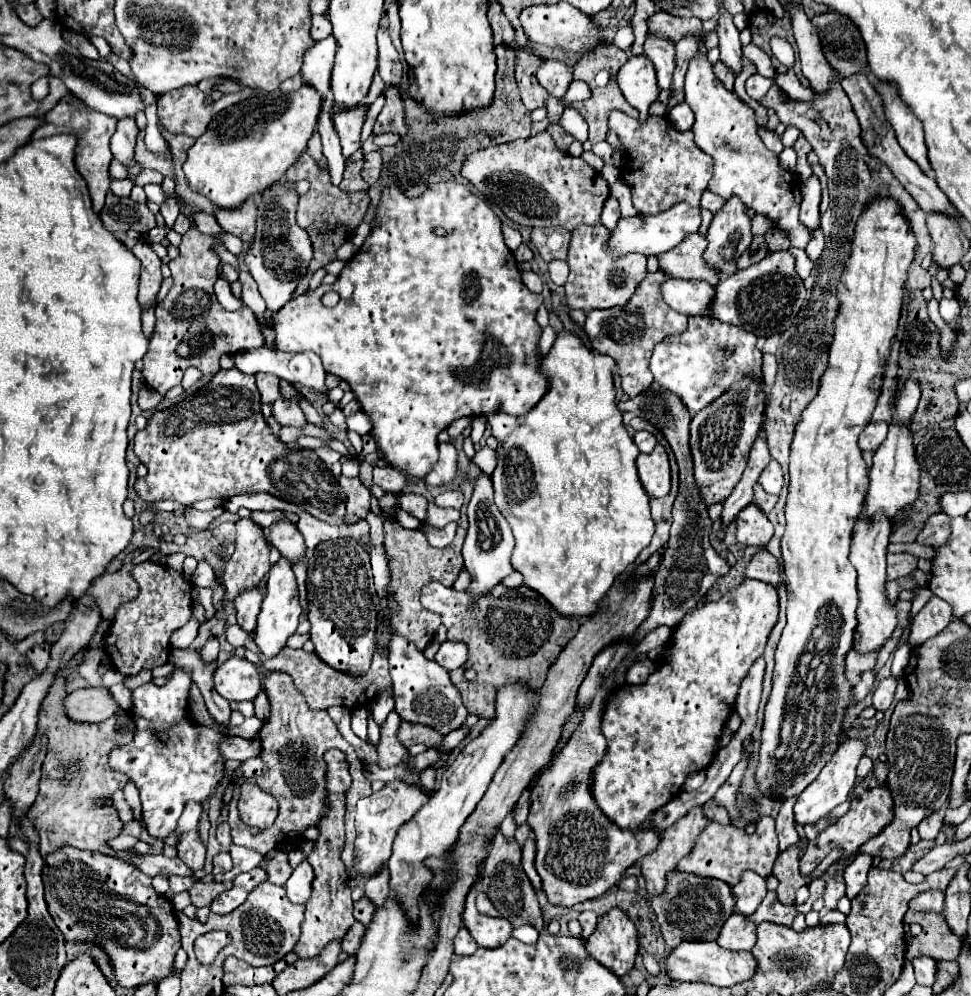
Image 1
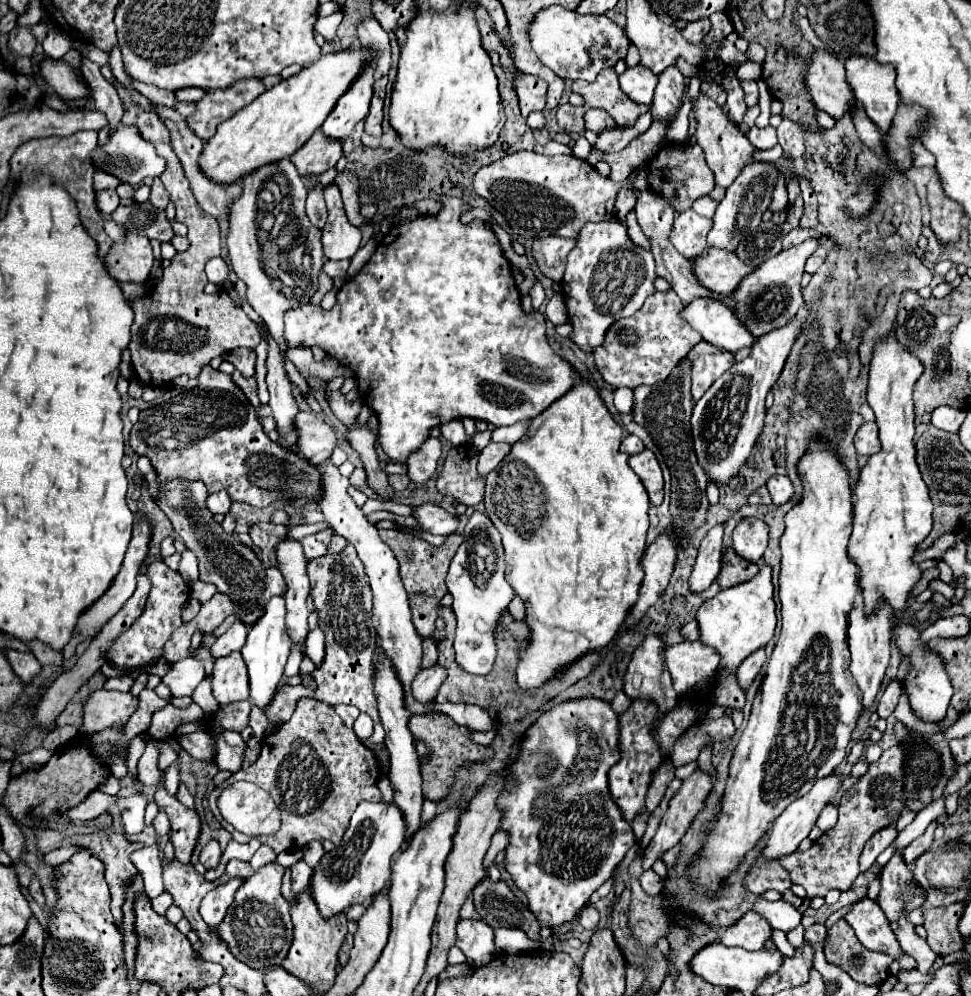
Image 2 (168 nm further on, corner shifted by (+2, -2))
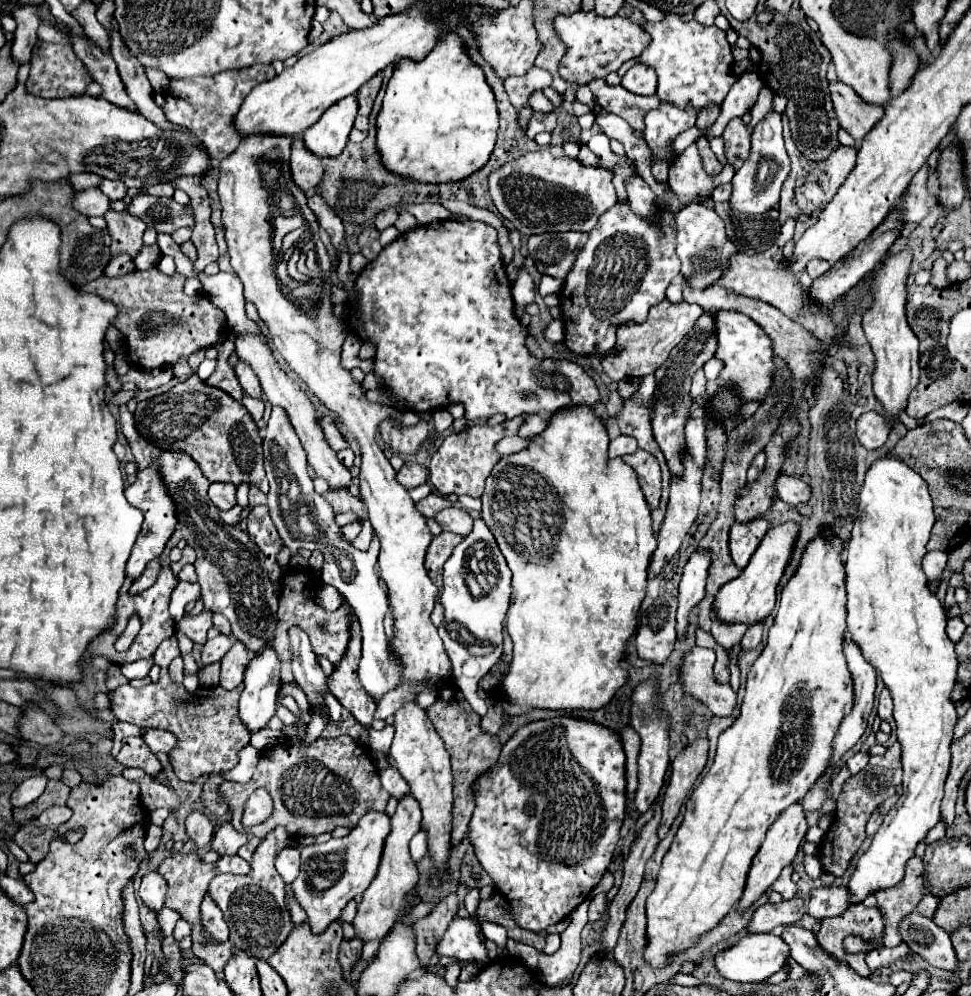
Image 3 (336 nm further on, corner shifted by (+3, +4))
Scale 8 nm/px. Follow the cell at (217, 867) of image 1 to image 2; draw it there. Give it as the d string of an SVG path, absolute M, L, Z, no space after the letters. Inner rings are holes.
M211 841L211 843L207 843L207 845L203 847L199 861L201 861L201 865L203 865L205 869L215 869L215 867L219 865L219 861L221 861L221 853L223 853L223 851L221 851L219 843L217 843L217 841Z

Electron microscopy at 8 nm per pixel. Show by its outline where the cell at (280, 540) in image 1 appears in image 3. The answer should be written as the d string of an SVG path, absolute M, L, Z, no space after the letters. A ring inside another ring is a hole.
M292 627L290 629L290 645L294 651L292 669L294 669L296 683L306 693L308 703L310 703L310 711L322 711L322 717L326 721L328 719L328 705L324 701L324 693L328 691L328 685L326 685L326 675L322 673L322 667L318 665L316 655L312 653L310 639L302 629Z

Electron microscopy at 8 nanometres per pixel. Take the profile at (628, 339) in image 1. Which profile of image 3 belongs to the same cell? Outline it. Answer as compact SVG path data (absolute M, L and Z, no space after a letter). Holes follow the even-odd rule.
M662 301L654 305L648 313L648 319L642 325L622 325L618 329L618 345L622 347L620 355L616 357L606 357L602 359L604 373L612 381L622 381L622 379L638 379L654 373L670 355L670 351L680 343L680 339L694 327L696 319L702 315L700 305L690 305L690 303L678 303L672 305L670 301Z

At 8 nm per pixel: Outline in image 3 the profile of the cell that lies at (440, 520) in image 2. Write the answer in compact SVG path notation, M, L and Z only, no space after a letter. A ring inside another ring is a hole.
M460 507L442 509L434 519L440 523L444 531L452 531L462 537L466 537L472 531L472 523L474 523L474 519L470 519L470 515Z

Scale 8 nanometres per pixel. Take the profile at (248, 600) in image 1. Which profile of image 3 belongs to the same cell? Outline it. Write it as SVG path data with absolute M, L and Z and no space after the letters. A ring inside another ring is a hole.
M218 635L216 639L208 639L204 649L202 649L202 665L210 665L216 663L224 657L224 653L232 647L236 639L232 639L232 635Z

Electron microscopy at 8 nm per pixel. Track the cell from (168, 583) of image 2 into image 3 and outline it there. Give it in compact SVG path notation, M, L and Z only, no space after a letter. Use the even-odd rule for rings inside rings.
M164 567L164 569L160 571L156 583L154 583L150 589L142 591L142 593L136 595L136 597L134 597L134 595L122 595L122 597L118 599L118 619L116 619L114 629L112 629L112 631L106 631L104 635L100 635L98 639L94 639L94 641L90 643L90 649L88 649L90 655L104 655L104 657L108 657L112 663L130 663L130 661L138 661L138 659L148 659L148 657L152 657L154 651L158 649L158 645L160 645L164 639L168 639L168 637L172 637L172 635L176 633L174 619L172 619L170 613L168 613L170 593L172 593L174 585L176 585L176 579L174 579L170 567ZM134 613L142 619L142 629L140 629L136 641L132 643L132 647L130 647L128 651L124 651L124 653L118 653L118 651L114 649L114 643L116 643L118 635L124 631L128 619L130 619Z

